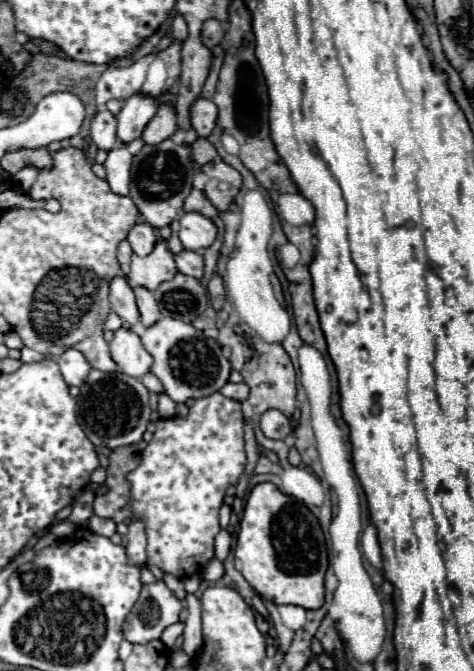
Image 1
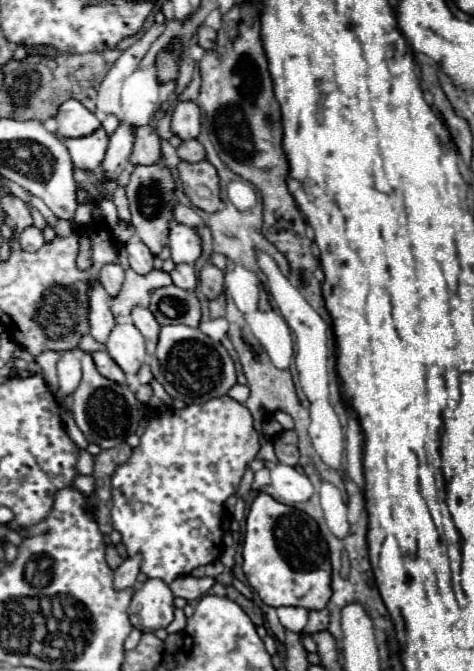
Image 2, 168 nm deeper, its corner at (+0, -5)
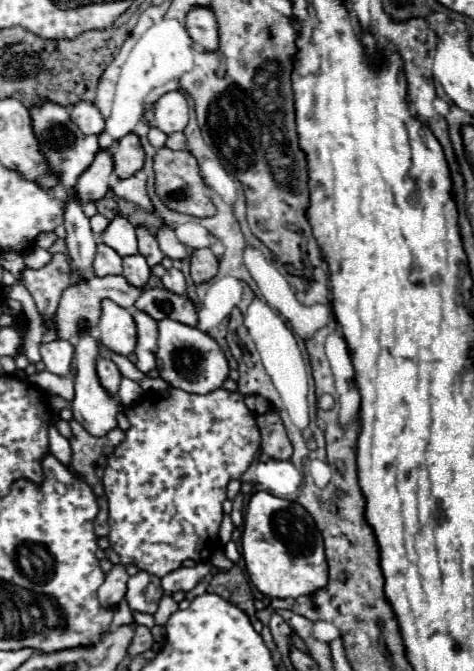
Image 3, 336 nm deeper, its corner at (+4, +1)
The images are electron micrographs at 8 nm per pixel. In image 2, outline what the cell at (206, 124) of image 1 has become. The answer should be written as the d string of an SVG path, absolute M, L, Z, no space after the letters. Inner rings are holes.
M179 101L173 113L171 129L181 139L195 139L201 129L201 111L193 101Z

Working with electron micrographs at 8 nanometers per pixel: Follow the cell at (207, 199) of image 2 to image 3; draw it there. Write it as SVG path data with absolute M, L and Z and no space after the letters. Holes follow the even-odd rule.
M167 147L157 149L153 157L153 171L155 171L155 193L167 209L193 215L193 217L213 217L215 215L215 205L211 203L207 195L207 187L199 175L197 159L189 151L173 151Z

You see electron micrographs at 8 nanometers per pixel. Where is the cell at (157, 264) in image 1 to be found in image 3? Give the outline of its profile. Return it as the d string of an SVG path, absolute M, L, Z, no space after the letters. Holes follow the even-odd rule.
M109 275L109 277L85 277L81 281L75 281L69 285L69 289L65 289L65 293L61 295L57 313L51 319L51 331L57 333L59 339L71 339L77 335L77 325L81 325L81 321L85 321L85 325L89 327L97 327L99 323L99 315L101 315L101 301L105 297L113 299L117 305L129 309L133 307L133 303L137 301L137 297L141 295L141 289L133 287L127 283L127 279L123 275Z

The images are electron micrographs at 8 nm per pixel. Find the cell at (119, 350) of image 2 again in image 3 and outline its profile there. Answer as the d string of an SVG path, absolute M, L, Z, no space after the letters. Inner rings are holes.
M105 299L101 301L99 319L99 341L121 355L129 355L137 343L137 329L129 309L121 309L117 303Z

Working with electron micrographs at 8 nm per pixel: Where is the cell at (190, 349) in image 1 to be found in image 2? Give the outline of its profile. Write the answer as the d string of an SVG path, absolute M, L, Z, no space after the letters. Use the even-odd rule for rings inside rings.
M165 325L159 333L159 343L153 355L147 357L153 377L165 387L165 391L187 405L207 403L211 399L227 395L237 383L235 365L227 349L221 343L213 343L199 329L185 325Z

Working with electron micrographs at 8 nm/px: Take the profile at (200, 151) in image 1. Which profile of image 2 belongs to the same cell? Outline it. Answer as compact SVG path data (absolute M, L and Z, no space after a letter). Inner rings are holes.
M191 139L191 141L183 141L177 149L179 157L187 163L197 163L197 161L203 161L205 159L205 149L203 145L197 141L197 139Z

